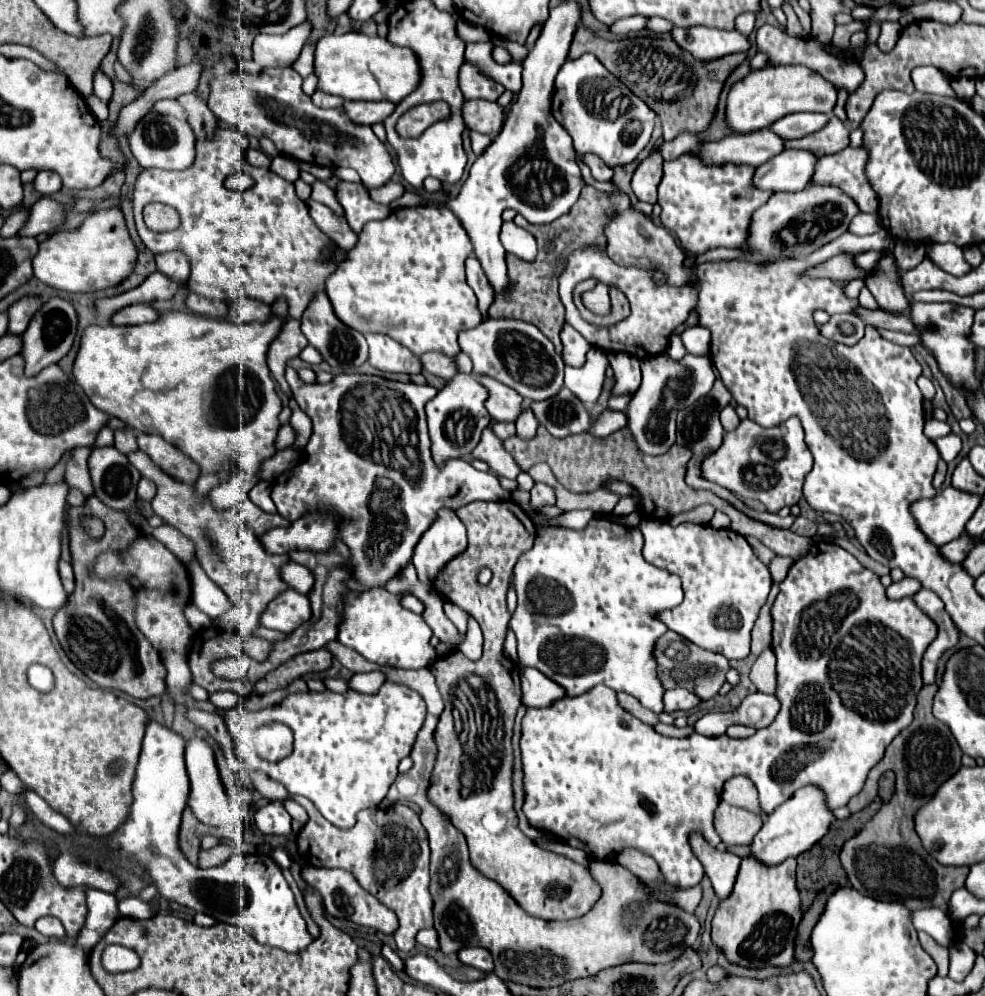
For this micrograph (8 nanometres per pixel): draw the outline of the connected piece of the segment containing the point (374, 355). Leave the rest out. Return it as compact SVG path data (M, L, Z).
M366 334L370 346L370 364L382 372L394 374L418 374L422 372L422 362L402 344L394 342L386 334Z

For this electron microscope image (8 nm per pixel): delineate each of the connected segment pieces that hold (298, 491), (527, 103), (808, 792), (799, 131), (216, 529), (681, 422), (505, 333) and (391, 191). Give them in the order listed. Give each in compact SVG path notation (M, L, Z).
M286 366L286 382L290 384L292 388L292 394L300 406L302 412L308 414L308 418L312 420L312 436L306 444L306 452L304 452L304 458L300 464L296 464L292 470L286 470L284 474L280 474L274 484L272 484L272 502L276 504L276 510L282 518L286 520L298 520L302 514L310 512L310 510L334 510L336 514L342 514L344 518L344 526L342 526L342 542L346 546L350 546L350 552L352 552L352 566L354 566L354 578L368 586L368 588L374 588L374 586L384 586L410 558L412 558L412 550L414 546L418 544L420 536L428 530L428 526L434 522L436 518L436 512L444 506L456 510L460 506L466 506L468 502L474 502L474 500L508 500L510 494L508 490L504 490L498 482L498 478L492 474L492 472L478 472L470 462L466 460L450 460L448 462L448 472L442 474L440 468L434 466L434 460L432 460L432 452L430 452L430 436L428 436L428 428L426 428L426 414L424 414L424 406L430 398L436 396L436 388L434 386L418 386L414 382L398 382L398 380L386 380L382 376L366 376L366 374L338 374L332 382L328 384L306 384L298 378L296 370Z
M562 2L560 6L550 10L540 38L536 40L534 48L528 52L522 64L524 86L506 114L502 132L472 164L470 176L464 182L460 194L448 202L448 206L468 230L474 244L474 254L480 260L490 284L494 286L494 292L504 292L510 284L506 276L504 246L498 240L502 212L506 208L516 208L518 204L524 204L526 220L534 220L534 224L548 224L564 216L576 204L584 186L572 138L556 122L550 110L554 78L560 66L568 60L568 50L578 20L580 8L576 2Z
M814 784L802 786L798 792L794 792L792 798L788 798L764 820L764 826L752 840L752 856L756 856L768 866L780 864L790 856L798 856L810 850L828 832L832 820L834 820L834 814L828 808L826 794L822 792L822 788Z
M798 112L798 114L788 114L786 118L780 118L770 126L778 136L792 140L792 138L802 138L814 130L820 130L826 126L830 120L828 114L810 114L810 112Z
M136 450L134 454L128 454L128 458L138 468L138 472L144 478L150 478L158 488L158 494L152 500L154 514L196 542L196 558L198 558L200 566L204 568L208 578L216 586L220 586L224 590L224 594L230 598L232 608L224 616L216 618L214 624L224 630L228 630L230 626L236 628L236 632L240 634L240 638L244 642L244 652L254 660L264 660L270 654L272 644L264 638L256 638L252 634L252 630L260 624L260 612L268 606L268 602L274 596L278 596L280 592L290 588L280 578L280 568L286 562L290 562L290 558L268 554L262 548L262 544L258 542L254 530L250 530L244 522L240 522L240 516L236 510L230 510L230 512L214 510L210 500L198 496L192 486L176 482L174 478L170 478L162 470L158 470L158 466L150 460L150 456L146 452Z
M724 386L724 390L720 388L720 392L712 392L710 396L704 396L704 398L700 398L696 404L692 404L692 406L688 406L686 410L678 412L678 422L676 422L676 442L678 442L680 446L686 446L686 448L690 448L690 450L694 452L692 460L688 462L686 484L692 486L692 488L696 488L696 490L700 490L700 488L712 490L714 494L718 494L718 496L722 496L724 500L732 502L732 504L734 504L738 510L742 510L744 514L748 514L748 516L752 516L752 518L756 518L756 520L760 520L760 522L764 522L764 524L768 524L768 526L774 526L774 528L790 528L792 522L796 520L796 516L790 514L790 516L782 518L782 516L770 514L770 512L756 512L756 510L748 508L736 494L730 494L726 488L722 488L722 486L718 486L718 484L714 484L714 482L706 482L706 478L702 478L700 466L702 466L704 458L710 456L714 450L718 450L718 446L722 444L724 430L722 430L722 424L720 424L720 420L718 420L718 414L720 414L720 410L722 410L728 402L730 402L730 392L728 392L726 386Z
M486 318L476 328L458 334L458 342L460 342L462 352L472 360L472 374L492 376L494 380L514 388L526 400L546 400L546 398L552 398L554 394L558 394L558 390L562 388L564 362L556 354L554 344L530 322L516 320L516 318Z
M386 182L384 186L378 186L378 188L370 190L370 196L380 204L390 204L396 198L400 198L402 194L404 194L404 186L396 184L396 182Z

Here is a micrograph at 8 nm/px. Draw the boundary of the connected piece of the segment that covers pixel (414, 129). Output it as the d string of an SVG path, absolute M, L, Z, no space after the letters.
M444 101L419 104L410 108L398 122L396 122L396 132L404 138L412 136L418 138L426 128L435 122L450 118L450 106Z

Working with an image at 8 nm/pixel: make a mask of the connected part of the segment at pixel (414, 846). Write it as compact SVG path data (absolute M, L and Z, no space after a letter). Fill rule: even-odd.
M296 796L294 800L308 812L308 822L296 836L297 850L304 857L304 862L312 866L344 868L352 872L360 886L364 886L382 904L396 912L400 920L400 928L393 934L397 949L400 952L412 951L418 930L432 928L434 922L434 902L428 890L428 834L418 814L404 804L394 804L390 810L362 810L352 828L340 830L326 818L322 818L322 814L318 814L308 798Z

